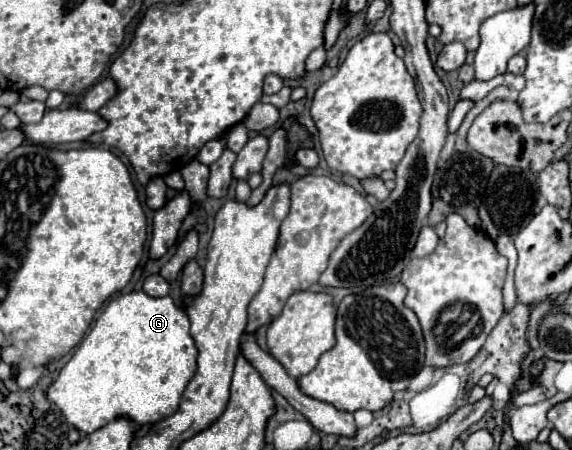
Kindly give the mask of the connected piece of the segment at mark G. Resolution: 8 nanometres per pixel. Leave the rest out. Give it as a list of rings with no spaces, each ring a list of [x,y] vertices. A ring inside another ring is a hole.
[[[131,291],[113,299],[95,321],[93,329],[77,345],[73,357],[61,369],[59,377],[47,389],[47,397],[65,415],[67,423],[81,433],[93,433],[111,419],[129,417],[139,425],[157,423],[179,407],[181,395],[195,375],[197,349],[189,335],[189,319],[181,307],[167,297],[151,297],[143,291]]]

